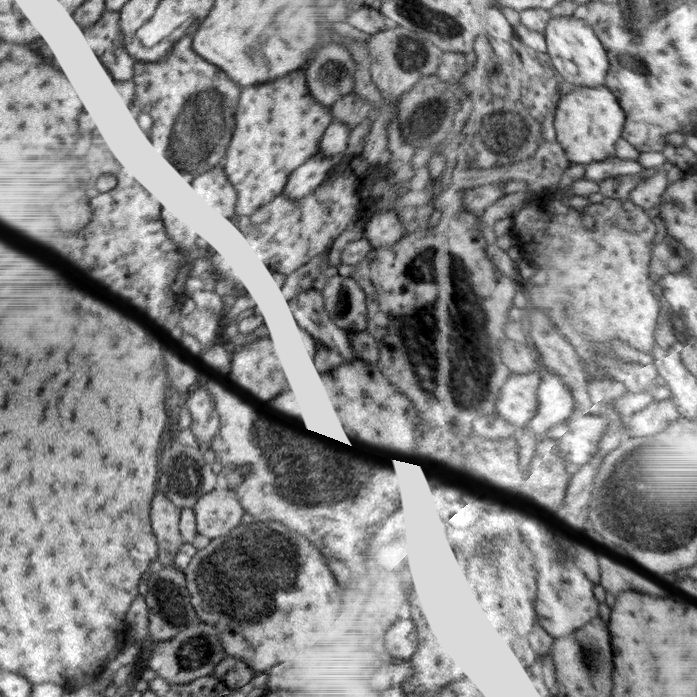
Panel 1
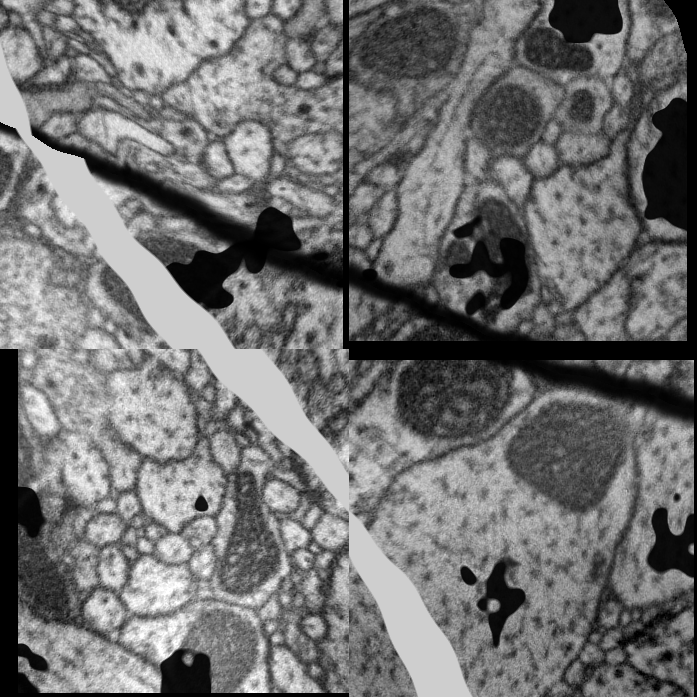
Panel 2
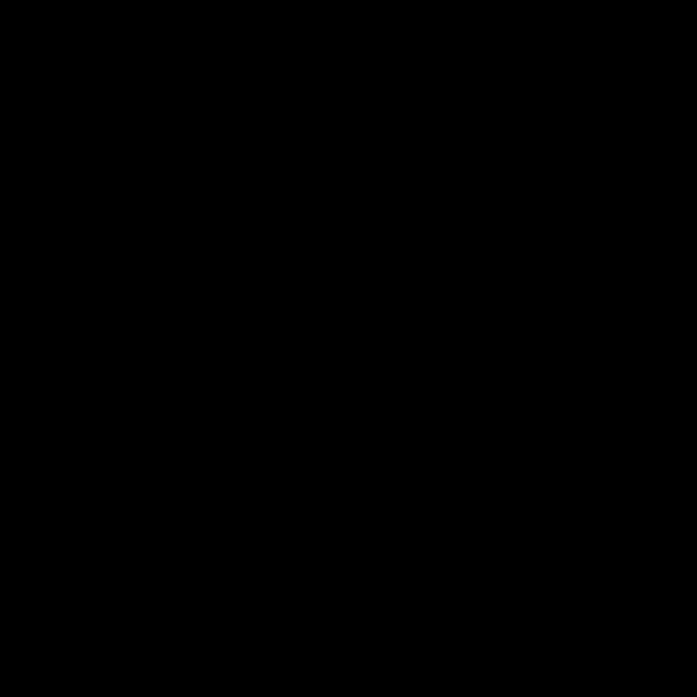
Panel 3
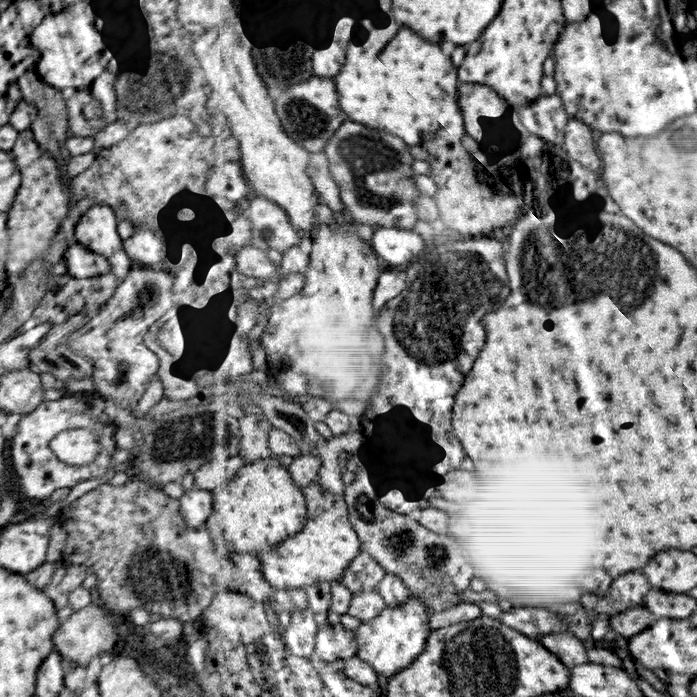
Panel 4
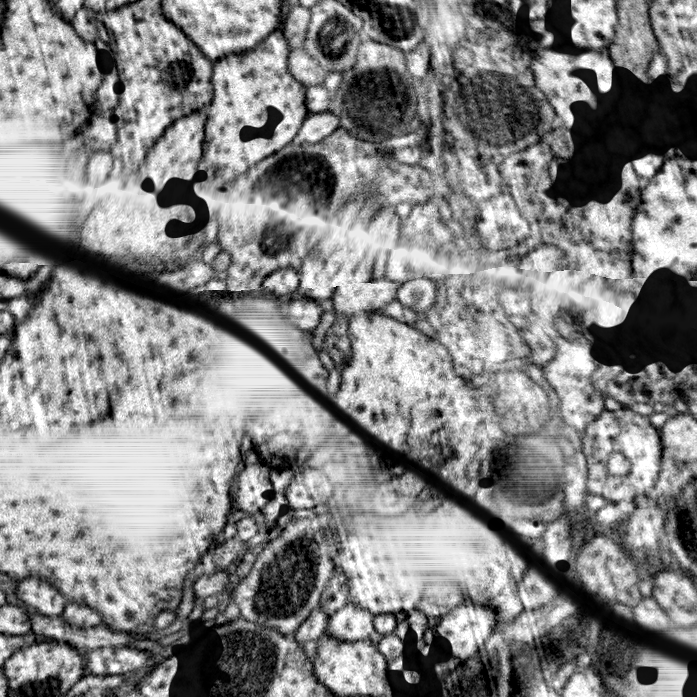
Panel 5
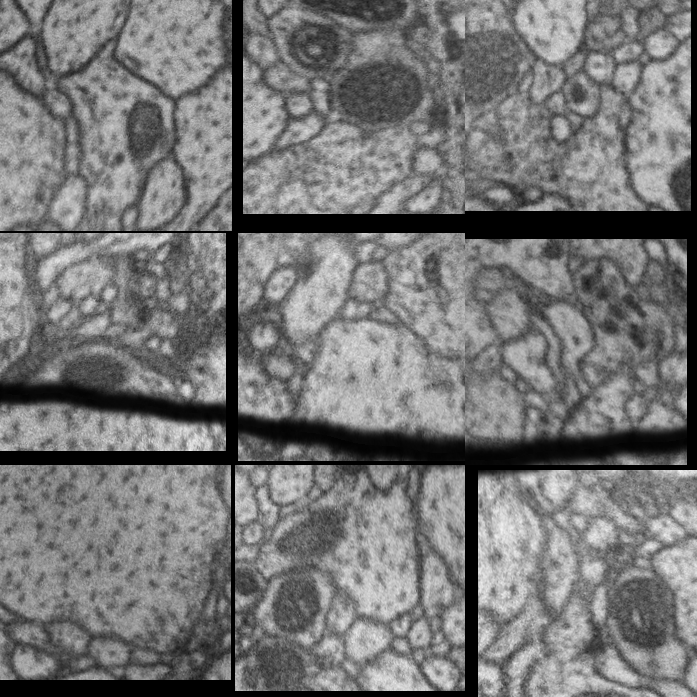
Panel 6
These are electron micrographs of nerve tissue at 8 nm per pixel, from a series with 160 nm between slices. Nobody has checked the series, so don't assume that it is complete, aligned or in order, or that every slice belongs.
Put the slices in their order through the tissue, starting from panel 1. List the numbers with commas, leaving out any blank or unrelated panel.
1, 6, 5, 2, 4

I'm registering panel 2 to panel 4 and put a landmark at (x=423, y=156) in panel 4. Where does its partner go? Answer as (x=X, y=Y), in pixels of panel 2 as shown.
(x=537, y=296)

